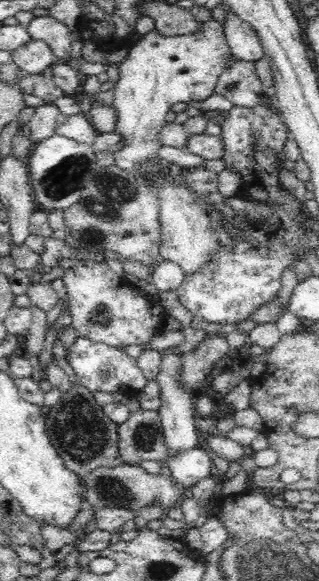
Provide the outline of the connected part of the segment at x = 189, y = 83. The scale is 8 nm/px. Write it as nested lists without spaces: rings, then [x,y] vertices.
[[[210,21],[199,25],[196,32],[189,36],[163,37],[156,29],[146,35],[141,41],[133,41],[128,47],[128,57],[119,66],[120,80],[115,84],[113,106],[116,110],[114,131],[122,136],[125,147],[114,152],[115,164],[122,170],[132,174],[137,181],[149,188],[154,186],[168,175],[168,166],[160,161],[161,129],[165,124],[164,117],[174,103],[180,101],[204,101],[216,91],[216,85],[222,71],[230,58],[231,50],[225,39],[225,30],[221,22]]]

